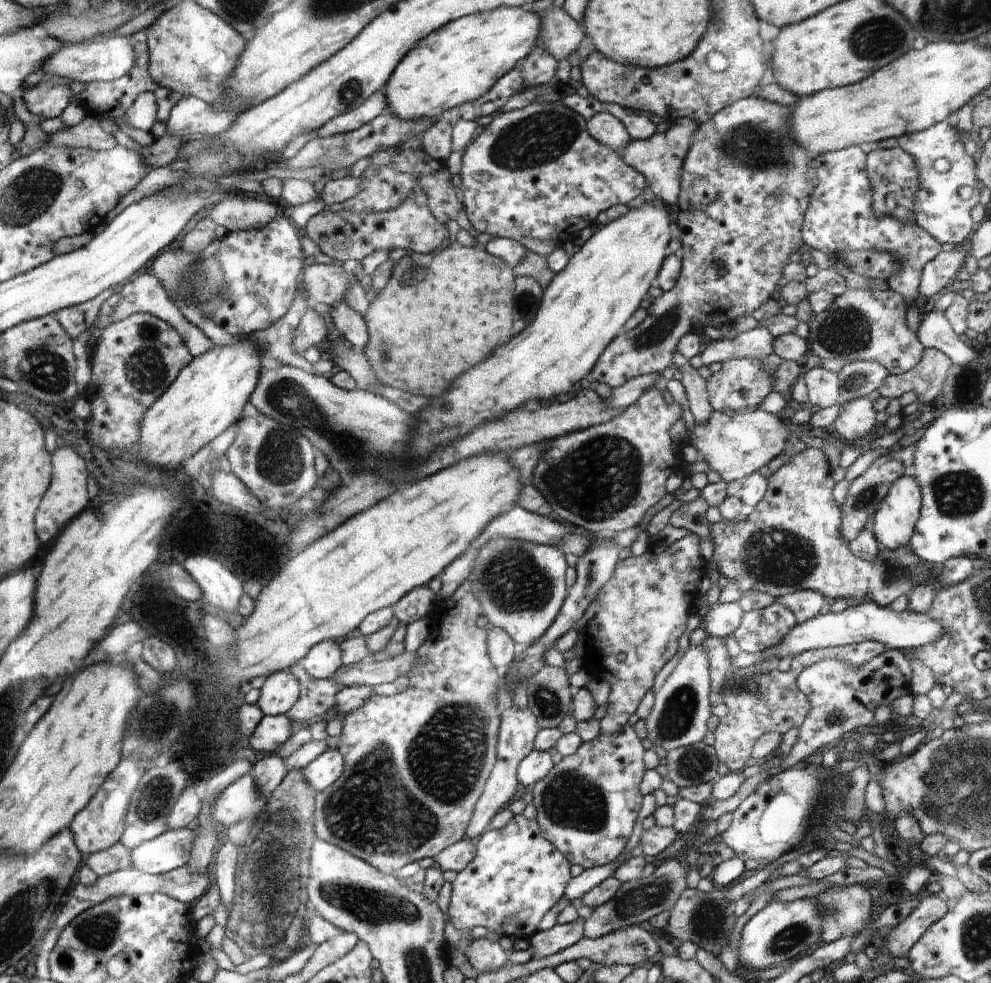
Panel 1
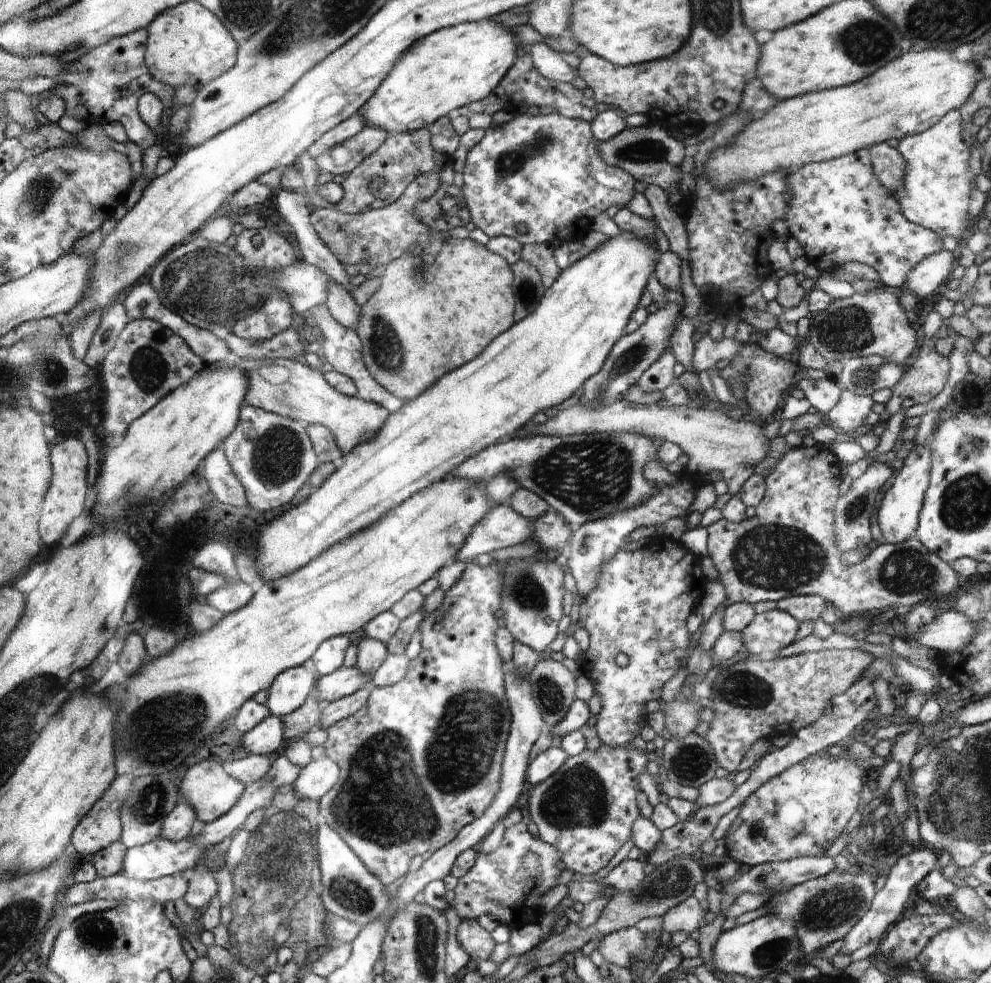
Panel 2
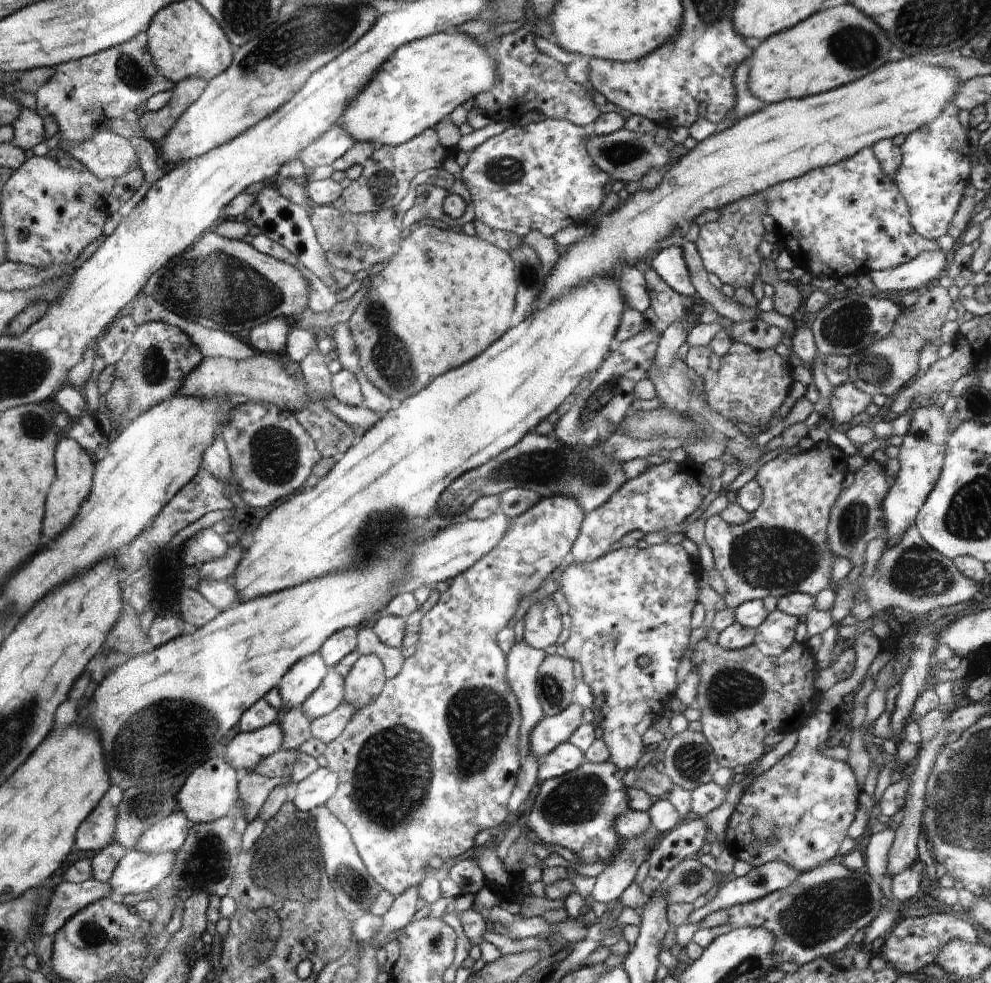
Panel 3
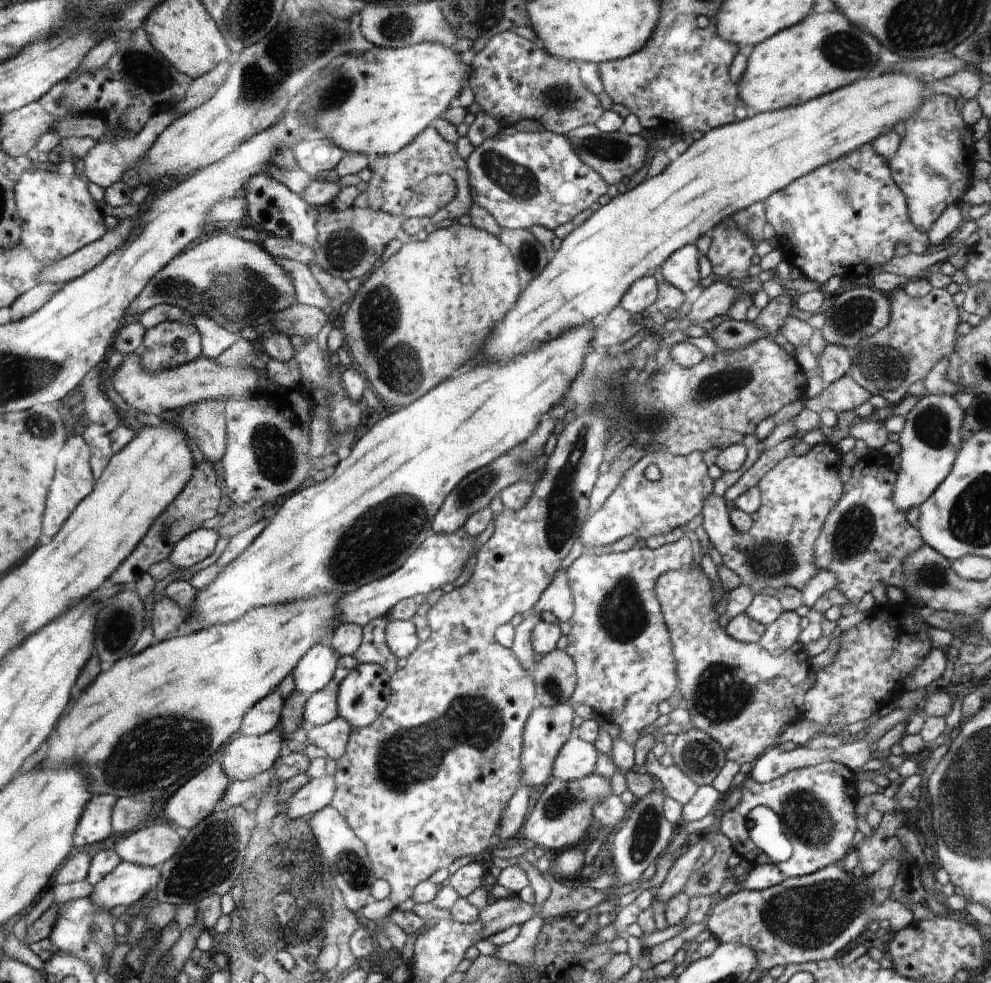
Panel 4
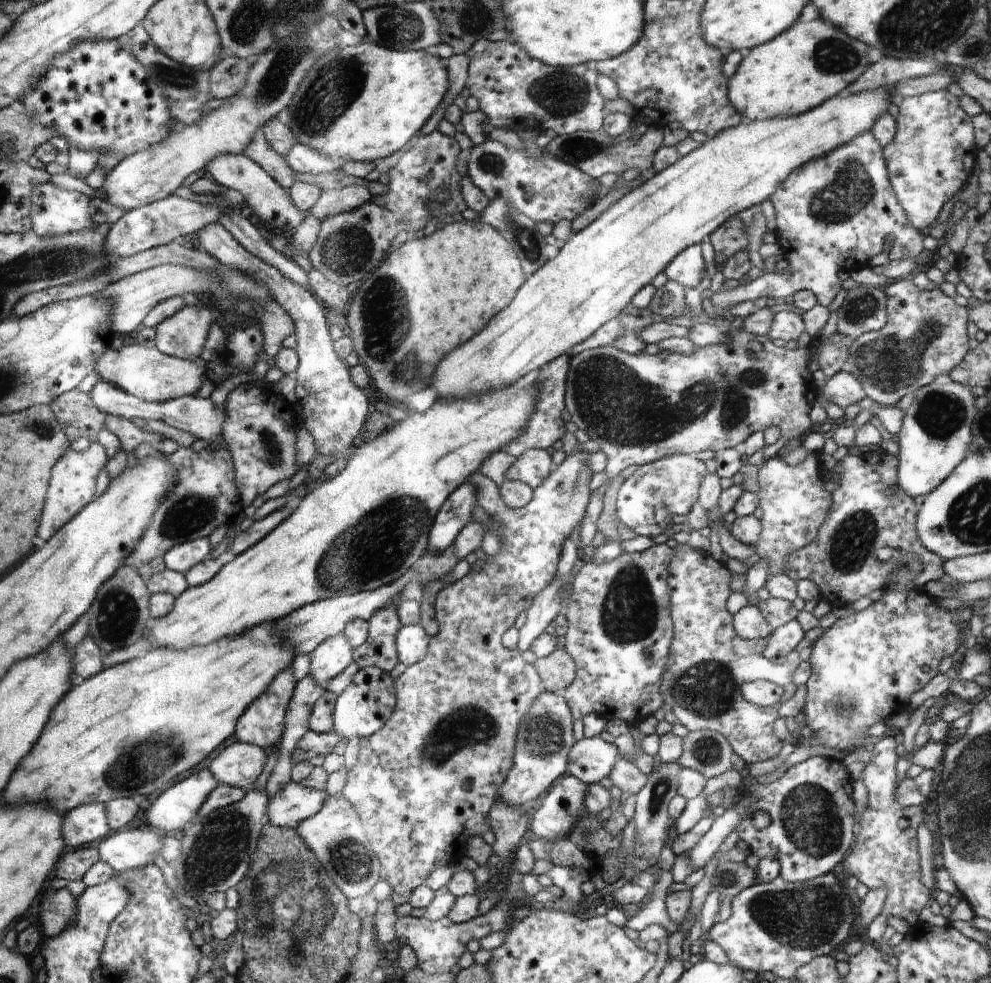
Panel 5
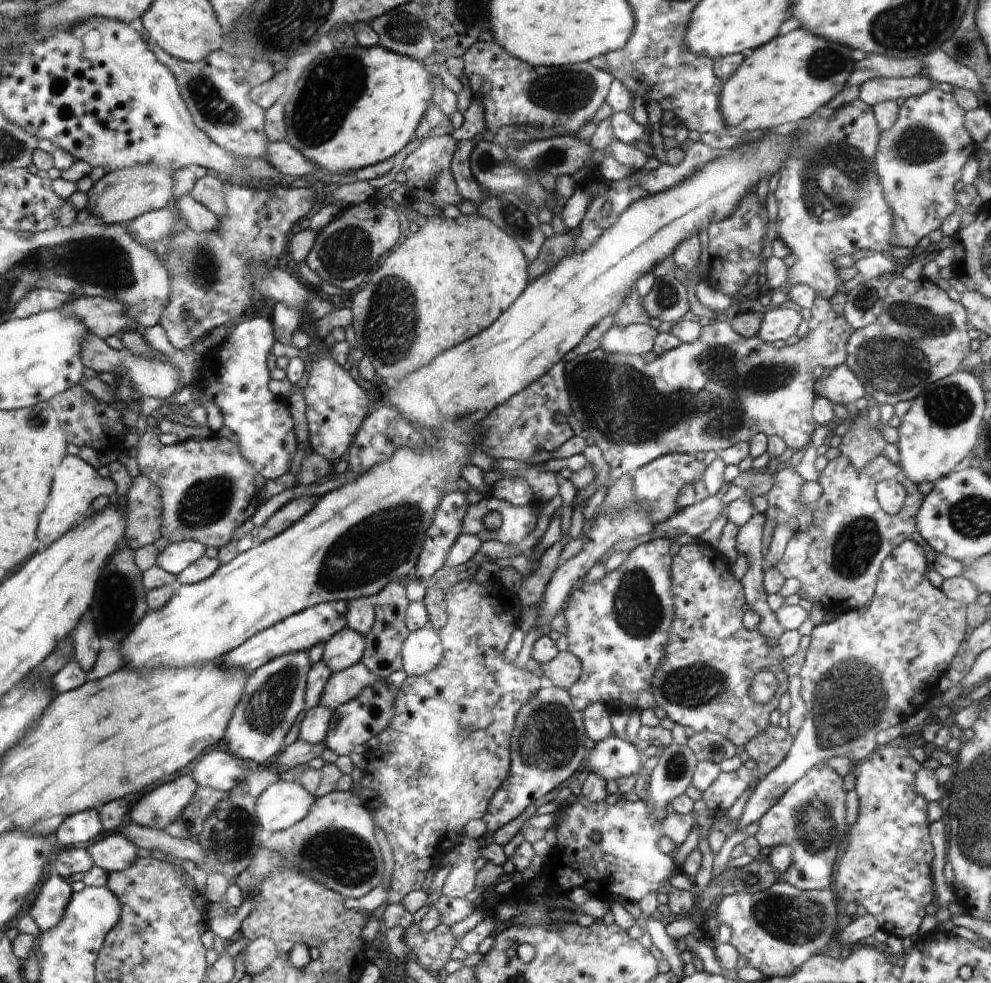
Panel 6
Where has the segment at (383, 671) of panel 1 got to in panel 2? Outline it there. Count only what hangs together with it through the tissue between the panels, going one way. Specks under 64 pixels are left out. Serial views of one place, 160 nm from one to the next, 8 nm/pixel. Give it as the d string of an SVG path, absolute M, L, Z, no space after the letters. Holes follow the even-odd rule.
M342 665L330 674L318 676L315 684L318 700L322 704L327 704L350 696L370 682L371 676L363 675L356 666Z

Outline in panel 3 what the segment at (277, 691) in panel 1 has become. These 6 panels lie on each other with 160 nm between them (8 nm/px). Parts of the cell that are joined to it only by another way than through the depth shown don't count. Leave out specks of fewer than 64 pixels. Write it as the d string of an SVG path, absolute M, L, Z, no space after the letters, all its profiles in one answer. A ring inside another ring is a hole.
M320 652L310 654L309 657L302 658L298 661L284 677L281 678L280 684L277 685L282 696L282 709L292 709L302 706L303 702L321 685L322 679L327 676L329 666L320 656Z

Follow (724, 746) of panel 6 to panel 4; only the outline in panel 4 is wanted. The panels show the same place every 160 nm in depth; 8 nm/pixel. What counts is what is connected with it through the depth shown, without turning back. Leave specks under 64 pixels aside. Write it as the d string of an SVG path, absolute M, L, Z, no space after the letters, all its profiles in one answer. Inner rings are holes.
M694 728L677 734L669 750L673 764L698 786L711 785L727 761L724 749L709 734Z

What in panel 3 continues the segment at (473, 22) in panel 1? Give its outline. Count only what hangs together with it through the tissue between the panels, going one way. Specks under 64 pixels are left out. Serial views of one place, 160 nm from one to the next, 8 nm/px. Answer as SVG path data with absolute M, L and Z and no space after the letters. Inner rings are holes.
M448 30L452 34L434 34L434 36L414 39L405 45L378 74L374 73L370 86L362 89L358 98L349 100L345 112L337 120L336 124L344 129L355 142L372 143L374 146L390 145L397 147L417 137L425 130L432 129L444 117L447 117L457 106L468 99L473 99L480 93L486 93L492 89L497 80L497 67L489 51L484 45L480 45L469 35L459 33L456 30Z

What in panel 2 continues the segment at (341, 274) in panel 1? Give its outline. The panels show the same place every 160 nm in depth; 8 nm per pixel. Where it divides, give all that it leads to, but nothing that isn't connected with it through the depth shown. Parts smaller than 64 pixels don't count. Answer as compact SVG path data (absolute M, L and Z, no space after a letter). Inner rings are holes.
M193 238L190 242L177 246L157 262L149 283L168 310L178 314L186 322L208 329L223 339L232 332L234 321L258 311L263 300L275 293L285 295L293 310L300 316L306 310L324 305L328 300L329 278L323 270L305 263L303 259L281 269L263 271L249 265L235 248Z

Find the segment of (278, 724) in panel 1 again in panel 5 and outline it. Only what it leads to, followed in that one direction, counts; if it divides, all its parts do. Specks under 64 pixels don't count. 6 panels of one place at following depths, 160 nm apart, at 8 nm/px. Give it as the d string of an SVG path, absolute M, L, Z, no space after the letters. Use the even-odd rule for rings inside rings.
M237 740L212 758L208 769L218 783L250 791L263 772L268 756L266 750Z

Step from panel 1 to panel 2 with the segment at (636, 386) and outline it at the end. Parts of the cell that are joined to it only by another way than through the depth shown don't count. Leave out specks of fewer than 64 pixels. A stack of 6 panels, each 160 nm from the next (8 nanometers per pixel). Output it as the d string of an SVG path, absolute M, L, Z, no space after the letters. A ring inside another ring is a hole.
M671 348L664 351L664 354L652 366L649 366L638 379L640 388L646 392L653 390L662 392L675 380L674 366L676 366L676 362L676 357Z

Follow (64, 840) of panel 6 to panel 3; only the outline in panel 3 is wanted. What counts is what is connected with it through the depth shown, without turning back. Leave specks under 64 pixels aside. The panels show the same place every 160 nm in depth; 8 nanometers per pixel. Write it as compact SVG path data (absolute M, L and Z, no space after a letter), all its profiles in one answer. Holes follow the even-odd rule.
M112 785L110 794L102 797L102 806L90 813L90 822L82 826L78 833L78 848L82 852L94 852L102 850L115 840L115 828L117 825L117 806L122 802L123 790L119 786Z

